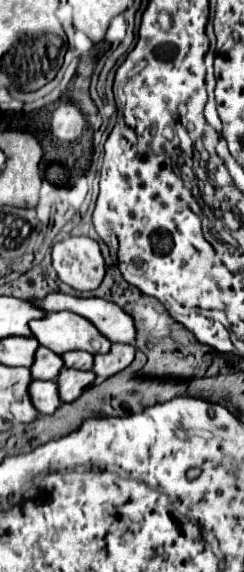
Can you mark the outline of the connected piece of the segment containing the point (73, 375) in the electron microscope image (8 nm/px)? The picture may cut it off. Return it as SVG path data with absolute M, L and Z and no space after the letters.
M63 369L57 379L59 397L61 401L75 401L89 385L93 385L95 373L93 371L77 371L77 369Z

